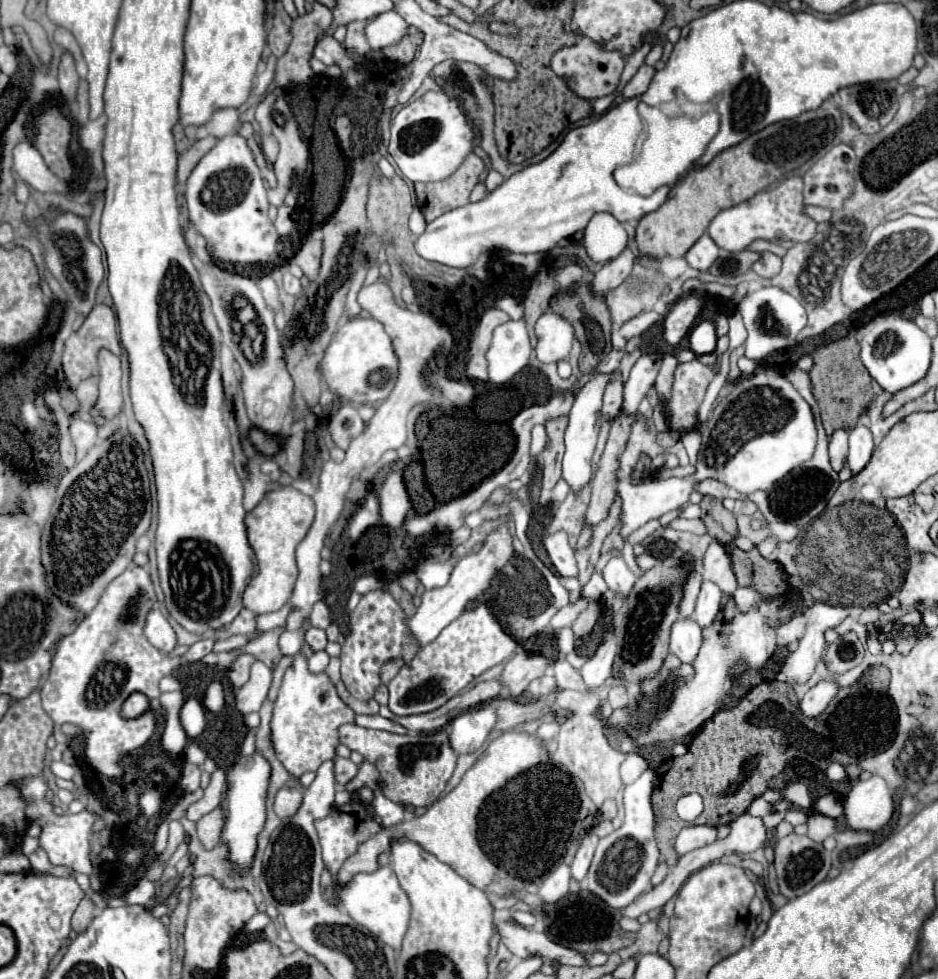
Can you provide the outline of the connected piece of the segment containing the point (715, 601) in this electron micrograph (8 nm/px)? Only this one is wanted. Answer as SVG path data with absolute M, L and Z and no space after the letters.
M704 581L700 595L698 595L698 601L696 601L696 611L694 611L694 621L702 629L712 627L712 623L720 611L720 599L722 599L720 589L716 589L716 585Z

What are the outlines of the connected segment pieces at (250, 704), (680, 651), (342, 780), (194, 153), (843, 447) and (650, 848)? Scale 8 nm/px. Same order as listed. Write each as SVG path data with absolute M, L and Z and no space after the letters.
M256 661L252 665L250 671L250 679L246 685L240 687L240 691L236 693L236 701L234 701L234 709L242 715L254 713L262 707L268 689L270 689L270 681L272 681L272 669L266 667L262 661Z
M678 619L672 625L670 651L682 661L692 663L702 647L702 629L690 619Z
M336 757L334 759L334 773L336 773L336 783L346 785L350 779L354 779L354 775L358 773L358 767L350 759Z
M204 137L204 139L196 141L188 151L184 151L178 157L178 173L176 173L176 179L178 179L180 185L186 183L186 179L192 173L192 169L196 167L196 161L200 161L200 157L204 157L204 153L208 153L208 149L212 149L214 143L216 143L214 137Z
M836 431L830 439L830 465L832 469L838 473L842 471L844 463L846 463L846 451L848 451L848 431Z
M648 769L632 785L624 789L624 809L626 809L624 825L600 839L590 871L586 875L586 889L614 909L630 905L640 893L650 889L650 877L658 865L658 847L654 841L656 817L650 805L652 787L654 771Z

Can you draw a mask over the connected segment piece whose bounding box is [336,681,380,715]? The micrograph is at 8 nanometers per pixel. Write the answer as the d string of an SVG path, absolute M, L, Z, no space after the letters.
M340 681L338 685L338 693L340 693L340 697L344 699L344 703L346 705L350 705L356 713L362 713L362 715L376 715L378 713L378 709L380 709L380 705L372 699L372 701L356 701L350 693L348 693L348 689L346 689L346 685Z

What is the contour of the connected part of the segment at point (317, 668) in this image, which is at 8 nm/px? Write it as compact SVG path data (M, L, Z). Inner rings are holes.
M316 651L310 659L308 659L308 669L312 673L322 673L326 667L328 667L328 661L330 661L330 655L326 651Z

